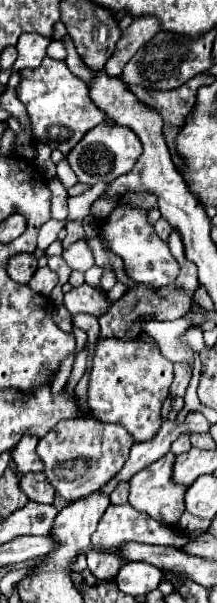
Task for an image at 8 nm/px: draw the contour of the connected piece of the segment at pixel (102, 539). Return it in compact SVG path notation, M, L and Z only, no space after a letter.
M109 504L107 510L103 512L97 530L91 536L91 546L95 550L117 550L121 544L125 542L145 542L145 544L161 544L161 546L183 546L189 542L189 536L179 532L179 530L167 530L165 526L159 526L159 522L155 522L151 516L135 510L131 504L121 504L121 506L113 506Z

